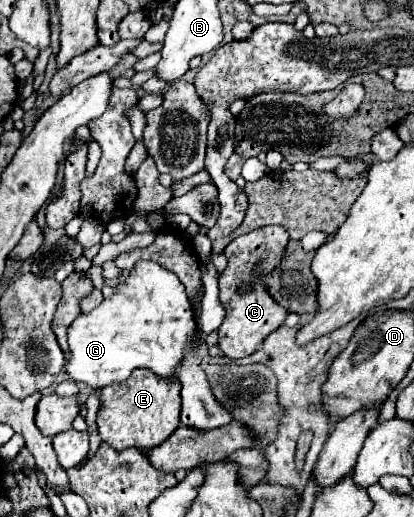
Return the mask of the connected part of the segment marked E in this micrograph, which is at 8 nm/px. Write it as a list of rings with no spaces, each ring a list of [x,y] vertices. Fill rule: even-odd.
[[[135,370],[125,382],[105,386],[103,392],[101,392],[101,406],[99,406],[99,412],[97,412],[97,426],[99,426],[101,438],[119,452],[127,450],[131,446],[149,450],[149,448],[163,444],[181,424],[179,386],[181,384],[177,380],[159,380],[159,376],[155,376],[153,372],[147,372],[147,370]]]

